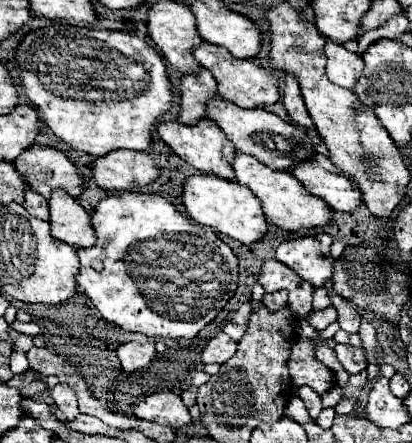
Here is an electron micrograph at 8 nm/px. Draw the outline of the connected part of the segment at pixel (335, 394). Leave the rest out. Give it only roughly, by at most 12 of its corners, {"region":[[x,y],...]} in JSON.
{"region":[[341,388],[321,396],[325,408],[335,408],[341,398]]}

